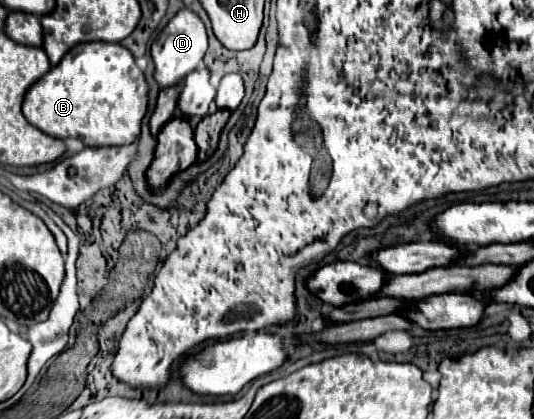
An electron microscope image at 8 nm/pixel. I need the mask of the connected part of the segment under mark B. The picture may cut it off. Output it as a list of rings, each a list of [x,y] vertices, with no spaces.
[[[79,43],[75,45],[59,65],[51,67],[37,83],[33,83],[23,97],[23,115],[37,129],[51,137],[75,137],[87,147],[109,147],[109,145],[129,145],[135,141],[141,129],[141,119],[147,111],[147,83],[143,73],[137,69],[133,55],[119,43]]]

